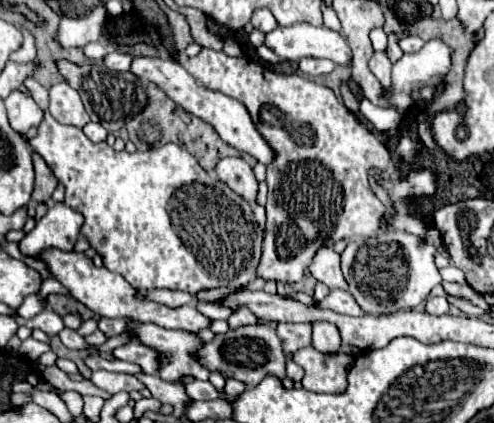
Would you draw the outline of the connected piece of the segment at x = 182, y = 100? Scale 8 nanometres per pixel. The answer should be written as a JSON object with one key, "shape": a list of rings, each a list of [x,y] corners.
{"shape":[[[135,57],[131,63],[131,71],[141,79],[141,81],[153,81],[157,83],[175,103],[179,103],[185,111],[201,117],[203,121],[207,121],[211,127],[215,127],[215,131],[219,133],[219,137],[233,145],[239,151],[249,153],[251,157],[255,157],[259,163],[269,165],[275,159],[275,151],[271,149],[271,145],[263,139],[263,135],[259,135],[259,131],[255,129],[251,115],[247,113],[245,105],[239,103],[237,99],[231,99],[219,91],[211,91],[207,87],[203,87],[195,77],[191,77],[177,59],[163,59],[163,57]]]}

